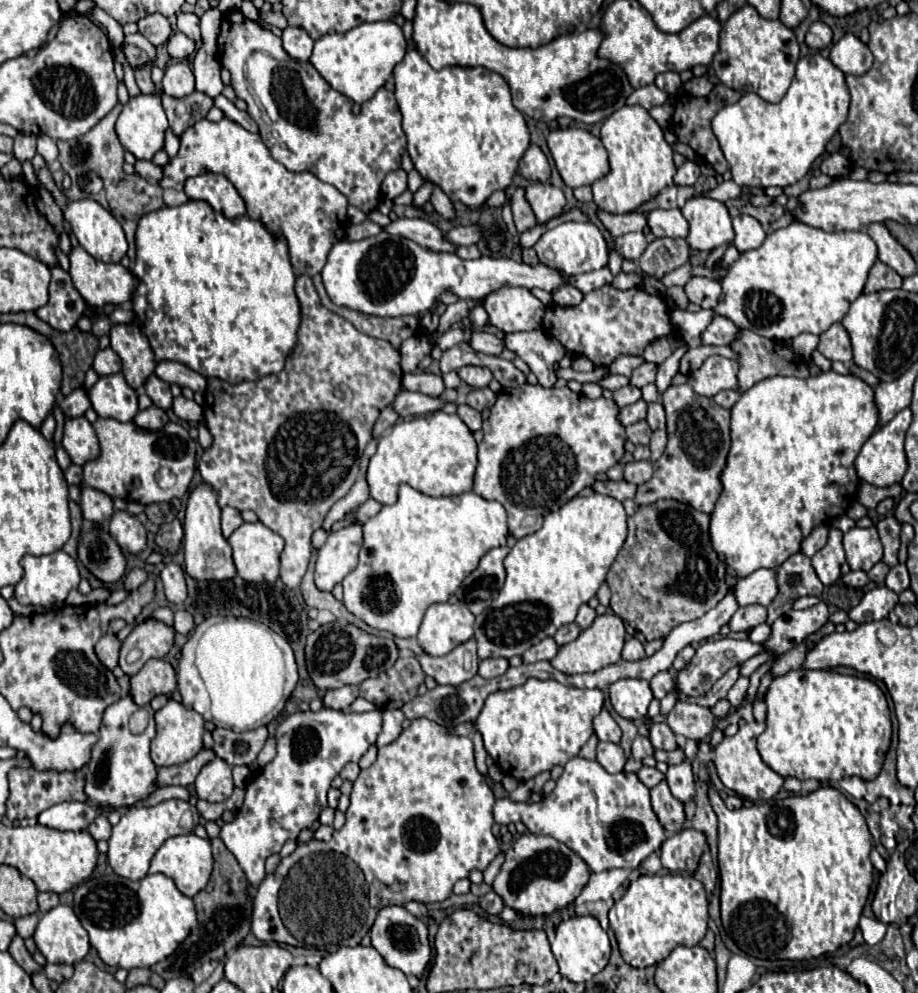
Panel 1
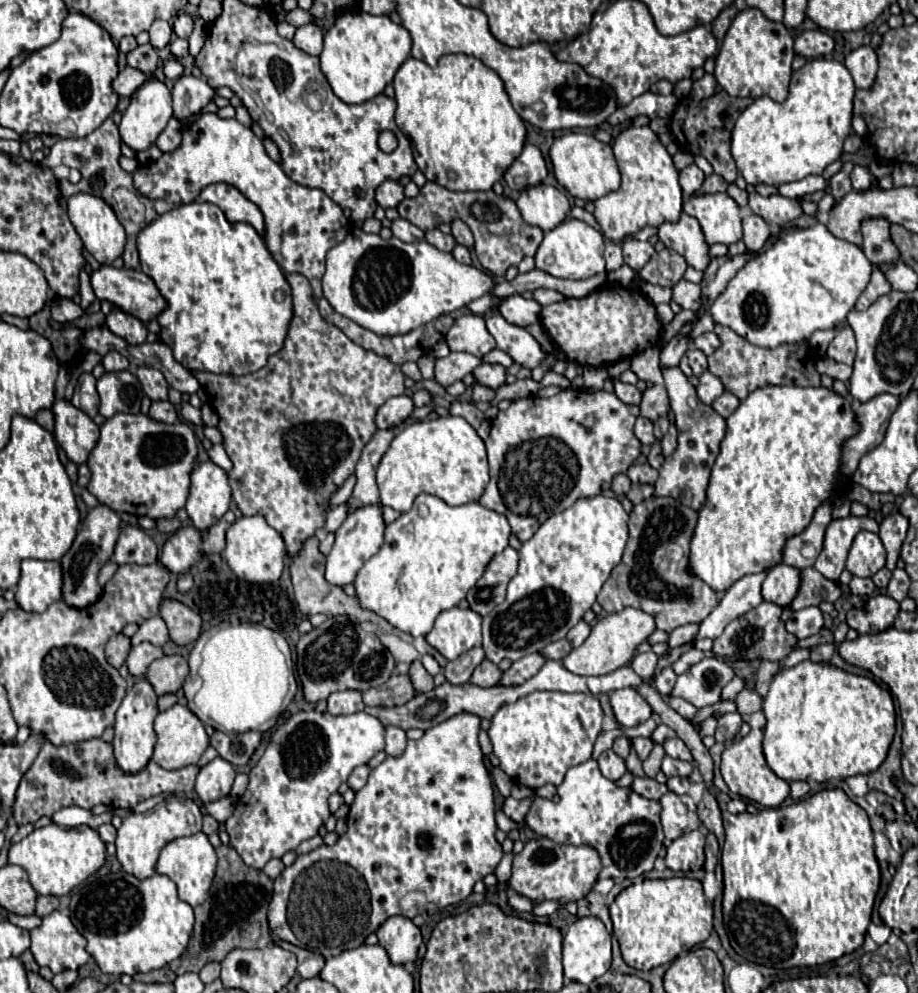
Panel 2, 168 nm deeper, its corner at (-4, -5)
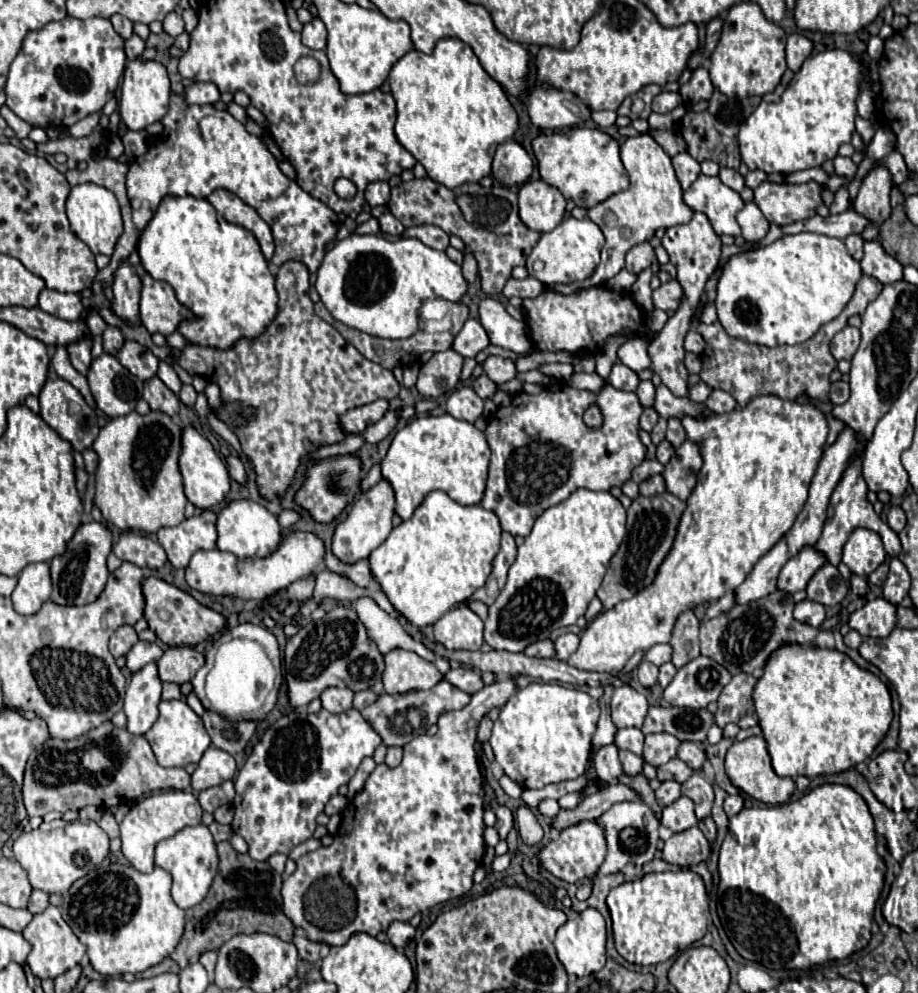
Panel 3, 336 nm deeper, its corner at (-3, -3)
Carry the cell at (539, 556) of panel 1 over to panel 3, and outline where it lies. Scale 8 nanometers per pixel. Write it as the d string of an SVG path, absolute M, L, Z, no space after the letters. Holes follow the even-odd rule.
M578 489L578 491L574 491L566 501L562 501L562 503L558 503L558 505L554 505L554 507L546 509L546 511L536 519L534 529L530 531L530 535L528 535L528 537L524 539L524 543L518 547L518 557L516 557L514 565L512 565L512 567L510 567L510 571L508 571L508 581L506 581L504 589L500 591L498 599L490 605L490 615L488 615L488 619L484 621L484 641L486 641L492 649L496 649L496 651L520 653L520 651L524 651L530 643L536 643L536 641L548 639L548 637L550 637L550 631L556 631L558 627L570 627L570 625L574 625L574 623L576 623L576 619L578 619L580 615L584 615L584 613L586 613L588 603L594 599L596 589L600 587L602 577L604 577L604 573L606 573L606 567L608 567L610 559L614 557L614 553L618 551L618 547L620 547L620 543L622 543L624 535L626 535L626 509L624 509L624 507L622 507L622 503L620 503L616 497L612 497L608 491Z

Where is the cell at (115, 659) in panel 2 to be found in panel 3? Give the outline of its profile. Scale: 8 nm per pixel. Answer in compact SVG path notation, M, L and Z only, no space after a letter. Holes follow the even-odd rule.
M124 625L110 637L110 653L114 655L114 659L118 659L118 657L126 655L136 641L138 641L138 635L136 635L134 627Z

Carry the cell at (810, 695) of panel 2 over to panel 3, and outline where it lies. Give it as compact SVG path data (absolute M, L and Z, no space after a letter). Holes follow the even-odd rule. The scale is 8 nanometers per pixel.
M784 645L768 659L764 675L754 687L754 707L768 745L772 767L780 777L818 777L848 771L866 761L886 737L892 721L888 687L870 671L860 669L848 655L836 649Z

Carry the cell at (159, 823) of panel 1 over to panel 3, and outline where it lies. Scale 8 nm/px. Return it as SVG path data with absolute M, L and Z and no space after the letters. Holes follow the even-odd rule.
M164 791L150 795L128 811L124 821L120 823L120 839L122 839L122 853L142 873L154 871L154 847L162 841L178 833L180 829L188 825L198 825L202 819L202 807L198 803L198 797L188 791Z

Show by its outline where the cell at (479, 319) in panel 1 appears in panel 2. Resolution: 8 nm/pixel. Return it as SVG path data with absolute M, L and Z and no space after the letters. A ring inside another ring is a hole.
M499 311L487 315L485 321L487 321L489 333L497 341L497 349L505 351L515 363L527 369L533 369L543 361L545 357L543 349L523 327L505 321L505 317Z

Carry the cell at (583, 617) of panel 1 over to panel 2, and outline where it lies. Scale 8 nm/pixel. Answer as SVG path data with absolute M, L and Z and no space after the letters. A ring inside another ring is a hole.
M579 621L579 623L567 633L567 639L569 639L571 647L579 647L579 645L587 639L589 631L591 631L591 627L589 627L585 621Z

